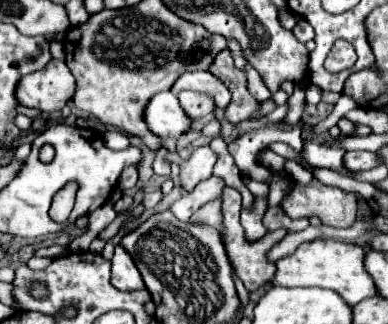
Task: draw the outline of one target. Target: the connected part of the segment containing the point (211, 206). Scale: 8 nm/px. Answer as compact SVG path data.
M220 198L204 204L200 210L196 210L192 214L192 218L188 222L190 224L206 224L206 226L212 226L218 232L222 232L224 230L224 224L222 224L222 208L220 208L220 204L222 204Z

